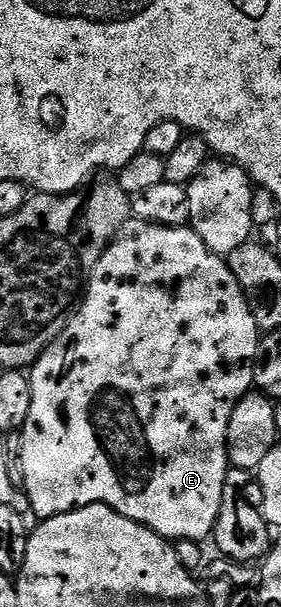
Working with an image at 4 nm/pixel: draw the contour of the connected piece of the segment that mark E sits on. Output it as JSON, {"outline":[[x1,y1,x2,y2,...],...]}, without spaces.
{"outline":[[131,217,103,252,96,268,90,274,84,297,76,313,67,321,60,336,39,356,29,371,32,388,32,408,28,408,28,420,22,425,22,477,21,489,30,502,30,510,42,520,55,518,78,509,79,506,107,506,120,516,128,516,141,526,147,526,161,538,179,542,209,539,220,516,222,497,226,487,226,475,232,467,226,451,228,424,236,404,254,386,254,357,258,355,260,331,250,311,248,300,232,276,230,266,221,254,214,254,200,240,189,225,150,226]]}

